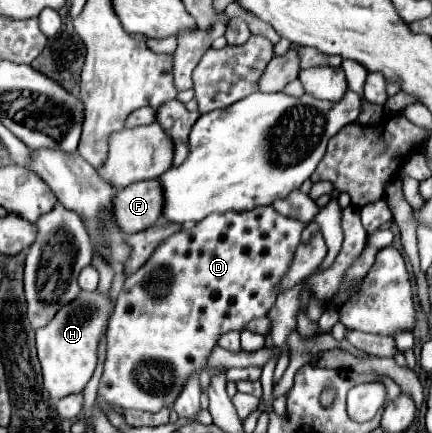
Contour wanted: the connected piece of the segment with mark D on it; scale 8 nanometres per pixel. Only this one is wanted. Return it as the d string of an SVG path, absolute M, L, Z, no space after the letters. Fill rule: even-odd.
M255 206L249 212L241 212L241 214L209 214L205 220L197 222L191 228L185 228L177 234L173 234L171 238L167 238L157 250L155 254L149 258L149 262L145 262L135 274L131 274L125 284L123 290L119 292L119 298L115 302L115 310L109 318L109 328L107 328L107 358L105 358L105 370L103 370L103 378L99 384L99 396L103 400L107 400L111 406L115 408L133 408L133 410L147 410L147 412L157 412L165 406L173 406L177 394L181 392L183 384L187 382L187 376L195 370L205 368L205 360L207 354L211 352L211 348L217 344L217 338L229 330L243 330L243 326L257 318L257 316L265 316L267 310L273 306L277 292L275 286L279 284L279 280L283 278L283 274L287 272L293 252L299 244L301 232L305 228L305 222L293 220L293 218L285 218L279 212L275 212L273 206Z

